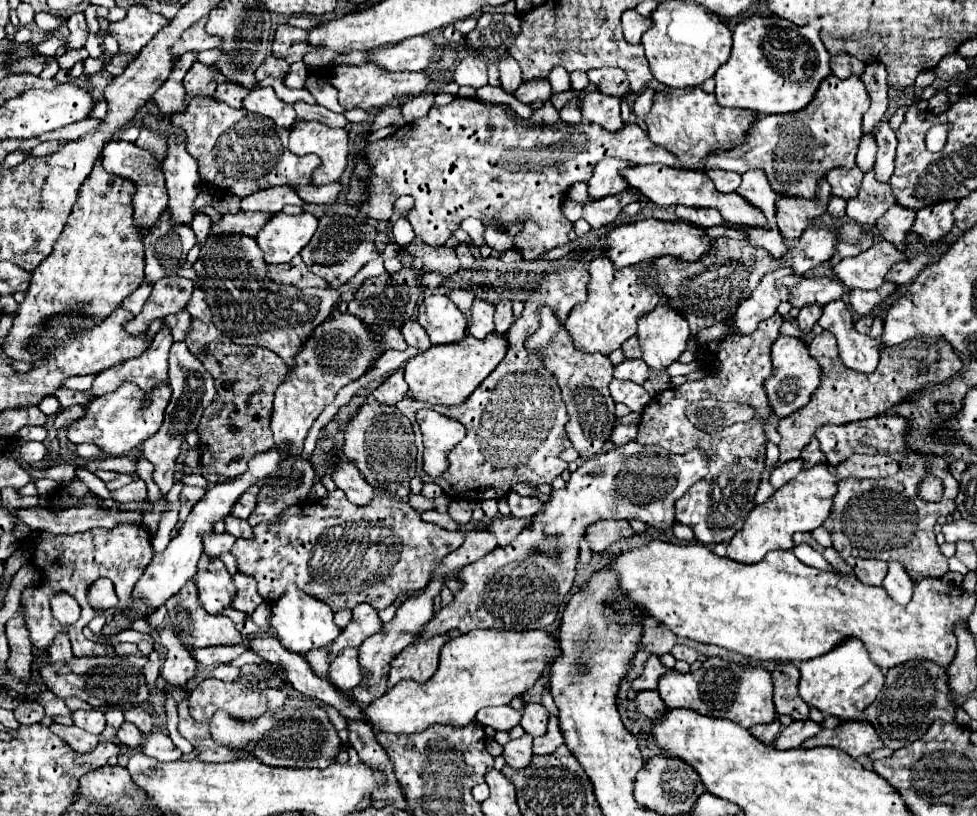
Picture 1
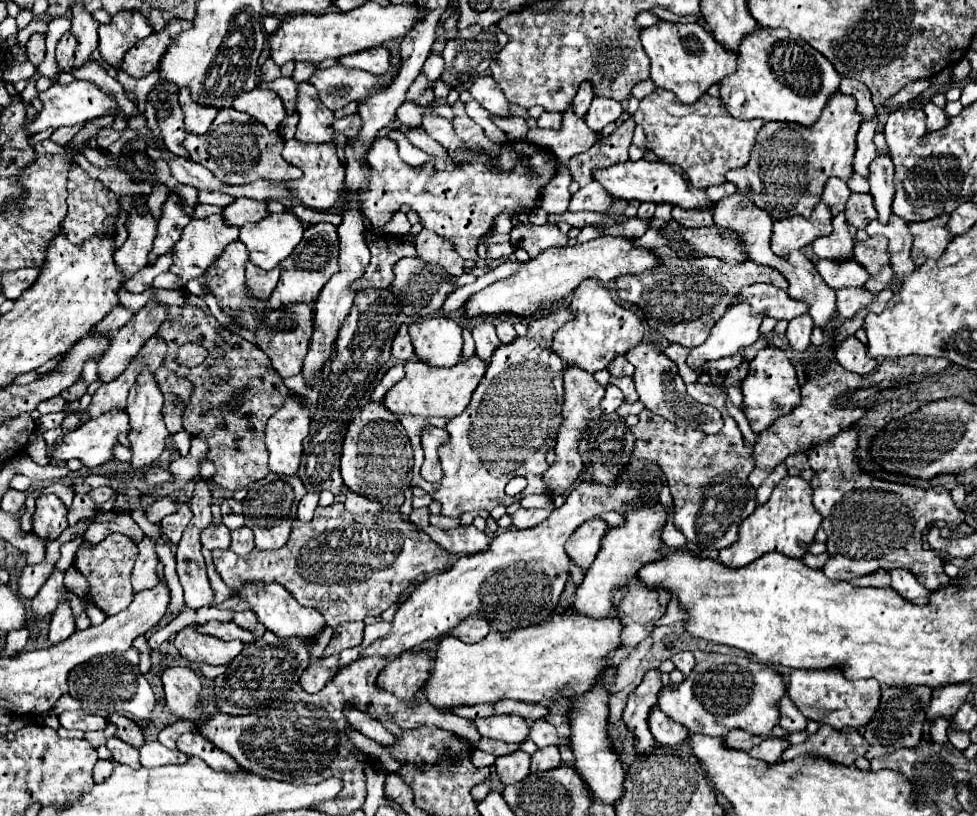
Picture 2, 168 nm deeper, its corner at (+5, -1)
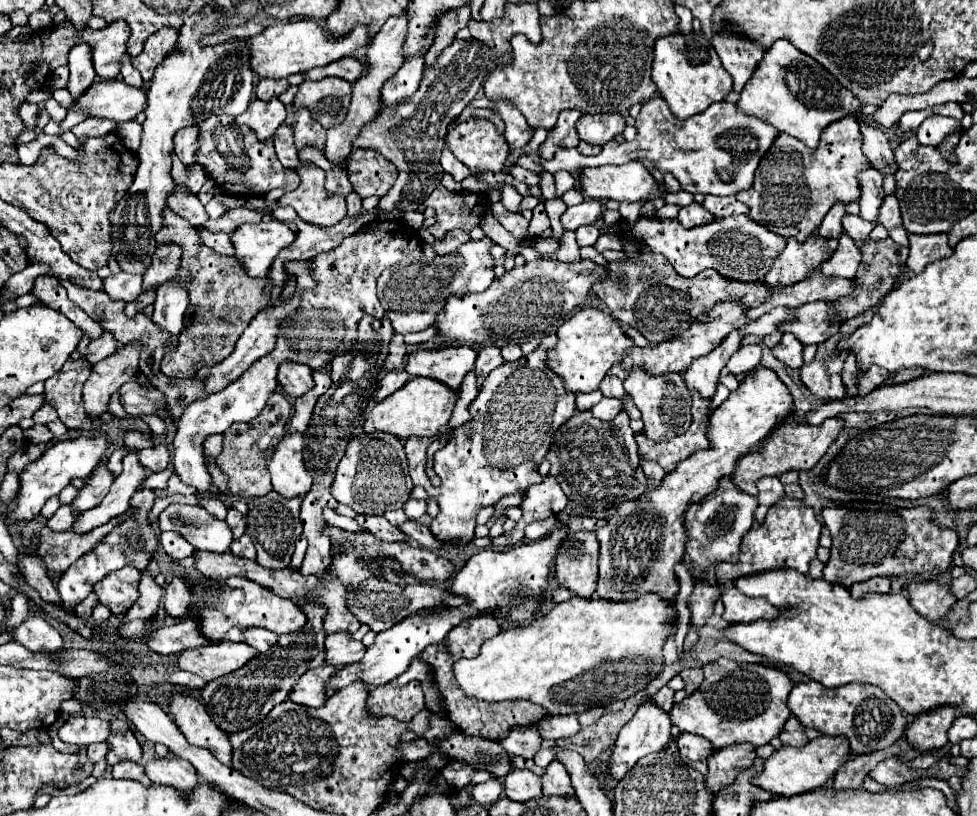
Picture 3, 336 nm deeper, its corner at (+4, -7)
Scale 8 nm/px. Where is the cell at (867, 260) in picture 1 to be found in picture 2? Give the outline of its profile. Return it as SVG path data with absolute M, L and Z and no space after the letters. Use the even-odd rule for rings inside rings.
M816 261L816 271L824 279L824 283L832 289L842 287L862 287L870 277L868 271L862 265L856 265L856 261Z

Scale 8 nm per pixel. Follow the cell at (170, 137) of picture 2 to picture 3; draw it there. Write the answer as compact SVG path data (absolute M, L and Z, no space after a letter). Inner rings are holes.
M173 153L171 177L175 183L185 185L191 193L199 193L201 185L205 183L205 169L203 169L203 165L197 165L197 163L185 167L185 163L181 163L181 159L177 159L177 153Z

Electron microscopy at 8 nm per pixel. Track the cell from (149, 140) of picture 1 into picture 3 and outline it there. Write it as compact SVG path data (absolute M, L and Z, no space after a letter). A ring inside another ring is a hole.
M169 207L165 209L157 243L181 245L183 275L187 271L193 275L193 281L187 287L189 307L183 317L183 331L179 335L177 347L163 357L161 371L169 377L193 377L197 367L213 367L231 355L249 321L265 307L265 287L269 287L269 277L253 279L245 275L245 269L237 263L237 259L217 255L213 249L209 249L199 239L197 231Z

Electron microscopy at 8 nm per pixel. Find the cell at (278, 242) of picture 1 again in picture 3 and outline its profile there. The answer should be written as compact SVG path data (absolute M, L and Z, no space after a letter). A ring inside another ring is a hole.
M277 219L261 221L257 225L241 225L231 235L235 257L251 277L267 277L275 257L293 243L295 231Z

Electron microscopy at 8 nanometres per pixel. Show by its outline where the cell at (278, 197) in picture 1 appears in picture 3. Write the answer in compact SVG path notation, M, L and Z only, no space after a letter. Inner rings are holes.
M237 207L237 209L227 211L219 219L209 219L203 227L209 229L211 233L227 233L227 235L231 235L239 225L243 225L243 223L259 223L261 217L263 215L259 211L255 211L255 209Z

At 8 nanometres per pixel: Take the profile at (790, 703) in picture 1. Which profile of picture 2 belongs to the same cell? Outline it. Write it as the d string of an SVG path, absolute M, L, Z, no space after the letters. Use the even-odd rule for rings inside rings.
M788 697L780 701L780 727L786 733L798 733L806 727L806 717L792 705Z

